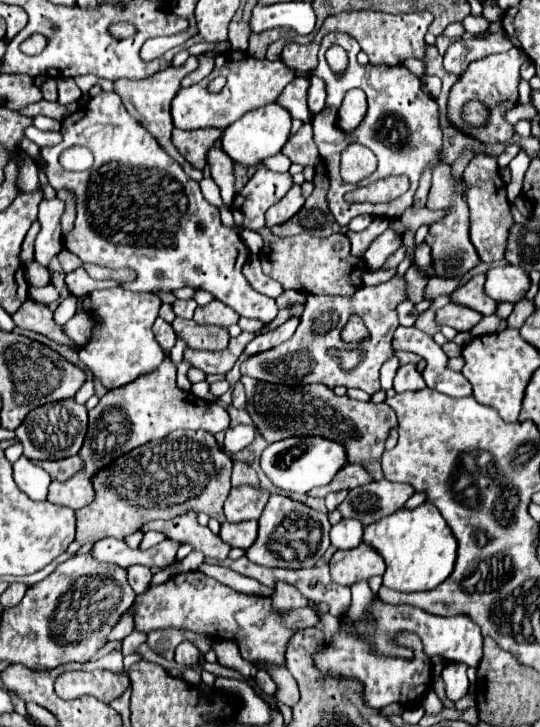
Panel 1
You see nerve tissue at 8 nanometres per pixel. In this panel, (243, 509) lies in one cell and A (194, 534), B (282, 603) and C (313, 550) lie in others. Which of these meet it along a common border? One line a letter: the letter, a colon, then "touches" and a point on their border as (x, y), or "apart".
A: apart
B: apart
C: touches (264, 506)

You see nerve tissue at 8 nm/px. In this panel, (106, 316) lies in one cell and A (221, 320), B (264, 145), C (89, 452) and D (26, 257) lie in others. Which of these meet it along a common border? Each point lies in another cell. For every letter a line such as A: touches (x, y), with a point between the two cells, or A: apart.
A: apart
B: apart
C: touches (140, 376)
D: apart

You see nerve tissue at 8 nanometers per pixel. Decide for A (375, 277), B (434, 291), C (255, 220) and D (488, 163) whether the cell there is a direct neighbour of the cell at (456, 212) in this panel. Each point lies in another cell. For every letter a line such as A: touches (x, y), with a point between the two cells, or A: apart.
A: apart
B: touches (447, 278)
C: apart
D: touches (468, 219)

